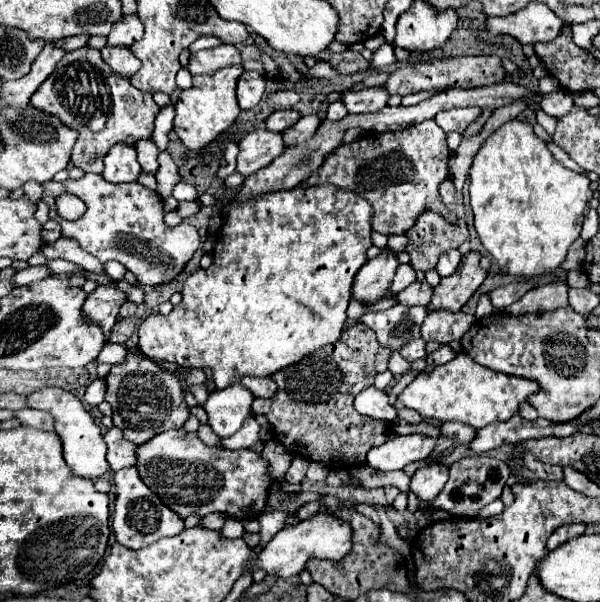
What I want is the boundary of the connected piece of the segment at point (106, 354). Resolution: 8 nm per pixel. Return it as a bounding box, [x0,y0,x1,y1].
[94,344,128,364]

